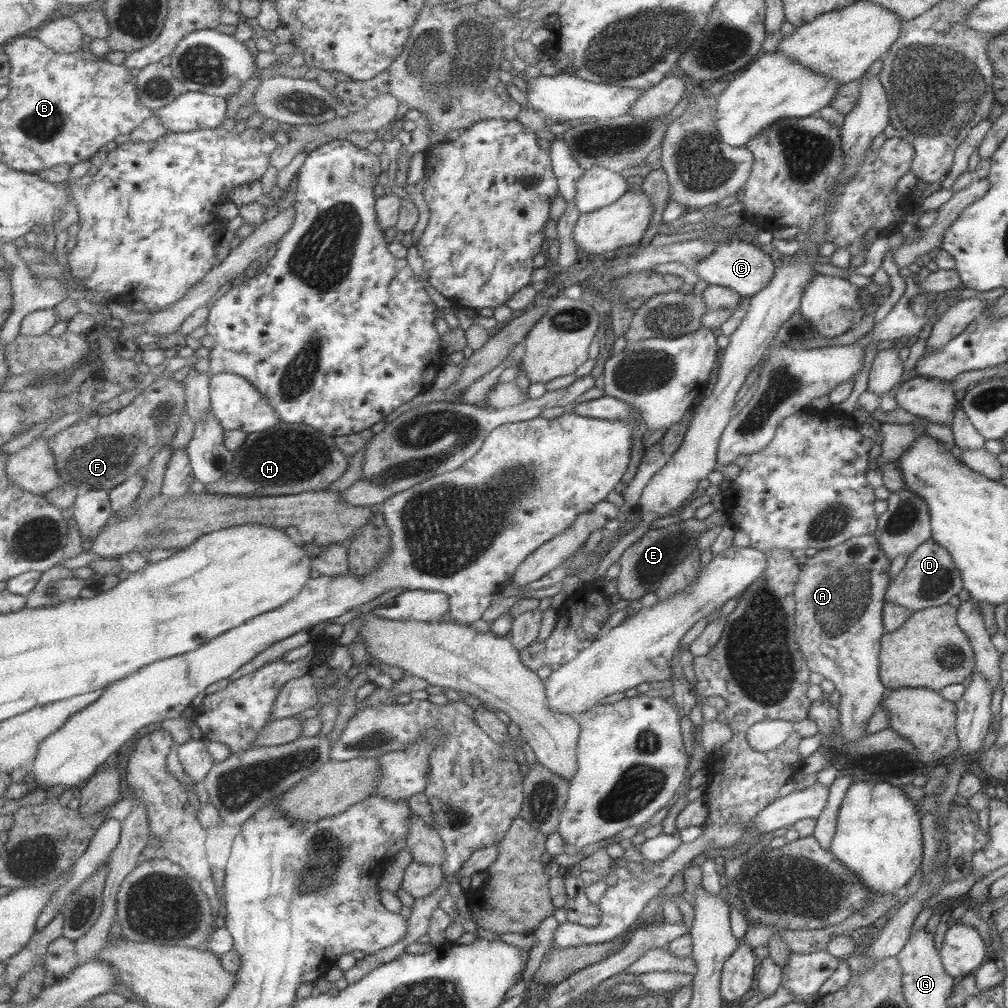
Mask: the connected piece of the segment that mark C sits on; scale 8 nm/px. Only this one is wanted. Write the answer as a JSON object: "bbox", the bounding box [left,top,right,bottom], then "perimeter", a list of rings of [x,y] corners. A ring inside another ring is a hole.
{"bbox":[691,236,777,300],"perimeter":[[[735,236],[728,239],[725,242],[718,242],[715,249],[708,256],[701,258],[700,262],[694,262],[691,273],[707,285],[729,288],[746,300],[759,293],[769,283],[777,268],[777,263],[749,242],[737,240]]]}

